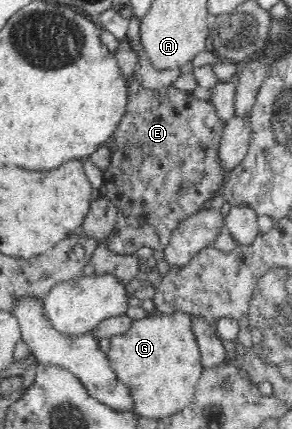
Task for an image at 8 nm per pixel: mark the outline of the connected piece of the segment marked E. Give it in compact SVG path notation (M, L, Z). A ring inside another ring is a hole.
M120 40L120 45L114 55L121 72L127 76L129 91L126 113L117 125L113 136L105 142L112 152L112 162L109 166L111 172L108 169L107 172L104 172L102 191L116 206L118 233L110 238L108 248L112 248L119 255L129 255L135 253L142 246L164 249L177 225L199 209L206 208L209 200L221 191L221 186L227 176L227 168L220 152L220 140L226 121L218 115L210 100L195 99L190 97L187 92L175 90L173 86L163 90L139 87L139 83L130 78L131 70L135 68L137 59L135 59L133 51L129 49L127 41ZM183 180L192 181L192 190L185 191L183 195L175 195L174 186ZM149 208L156 212L156 219L153 219L152 223L144 230L133 230L133 220L137 218L137 214L149 212Z

